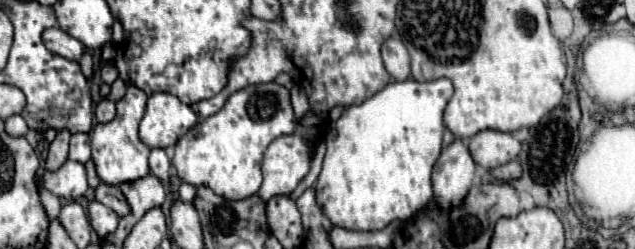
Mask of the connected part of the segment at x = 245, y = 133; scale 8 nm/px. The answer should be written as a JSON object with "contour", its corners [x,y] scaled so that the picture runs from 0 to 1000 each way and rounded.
{"contour":[[[436,329],[389,345],[389,353],[364,378],[361,402],[354,410],[354,426],[342,458],[335,458],[323,482],[313,482],[288,554],[282,554],[282,570],[276,586],[272,659],[288,731],[304,739],[304,747],[329,747],[332,763],[339,763],[339,779],[345,779],[357,803],[383,803],[395,779],[405,779],[405,763],[411,747],[411,643],[414,643],[417,594],[436,546],[458,538],[465,498],[468,498],[468,474],[461,458],[455,361],[449,345],[443,345]]]}

